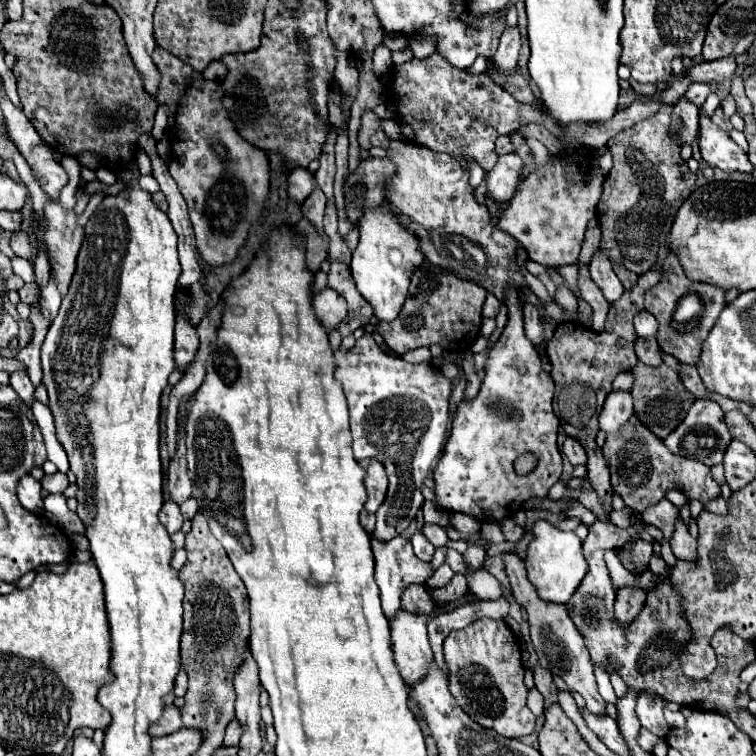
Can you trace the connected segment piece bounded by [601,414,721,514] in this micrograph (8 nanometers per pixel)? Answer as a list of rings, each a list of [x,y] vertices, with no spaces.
[[[635,414],[625,424],[623,432],[619,432],[619,436],[607,436],[601,450],[611,472],[613,492],[623,498],[627,508],[633,508],[639,514],[643,514],[647,506],[657,504],[669,490],[681,490],[689,500],[699,500],[701,504],[707,504],[721,494],[721,488],[711,478],[711,472],[705,464],[667,452],[663,440],[659,440],[645,424],[641,424]]]

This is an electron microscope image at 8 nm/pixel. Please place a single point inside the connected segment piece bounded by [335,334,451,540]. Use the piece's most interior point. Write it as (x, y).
(399, 412)

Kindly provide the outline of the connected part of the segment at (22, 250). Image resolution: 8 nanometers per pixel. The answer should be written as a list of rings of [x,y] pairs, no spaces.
[[[23,230],[13,232],[13,236],[11,236],[11,248],[16,256],[29,259],[31,257],[29,234],[23,232]]]

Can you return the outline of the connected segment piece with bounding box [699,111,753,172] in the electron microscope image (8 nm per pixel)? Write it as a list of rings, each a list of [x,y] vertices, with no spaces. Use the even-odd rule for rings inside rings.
[[[700,111],[699,123],[701,138],[699,138],[699,150],[703,160],[719,170],[725,172],[751,172],[753,166],[747,158],[747,154],[729,138],[727,132],[719,130],[709,116]]]

